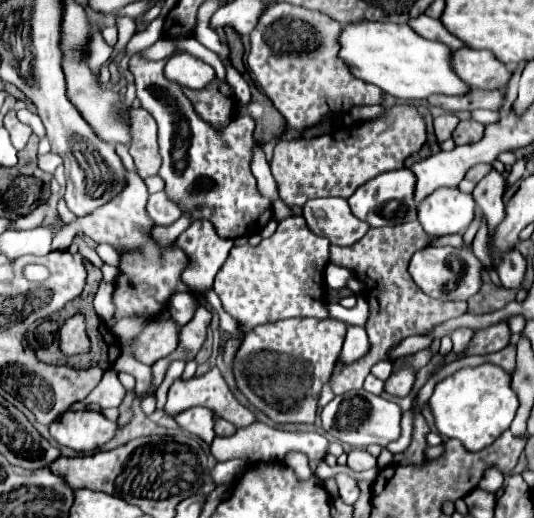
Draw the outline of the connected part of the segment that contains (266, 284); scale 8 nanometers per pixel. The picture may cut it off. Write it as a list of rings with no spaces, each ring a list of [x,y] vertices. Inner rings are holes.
[[[304,218],[282,220],[278,230],[258,246],[234,246],[216,274],[216,294],[220,296],[226,312],[240,326],[240,332],[224,346],[224,364],[232,368],[232,360],[244,336],[260,324],[294,316],[326,320],[330,316],[324,302],[324,268],[328,264],[330,242],[324,236],[314,236]]]

